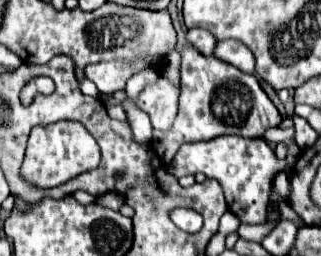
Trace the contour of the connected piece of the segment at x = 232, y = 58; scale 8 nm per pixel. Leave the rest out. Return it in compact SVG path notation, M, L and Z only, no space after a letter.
M225 40L219 42L217 48L213 50L213 56L217 56L219 60L233 64L235 68L243 70L243 72L253 72L255 70L255 60L253 54L249 52L249 48L245 48L245 44L241 44L239 40Z

